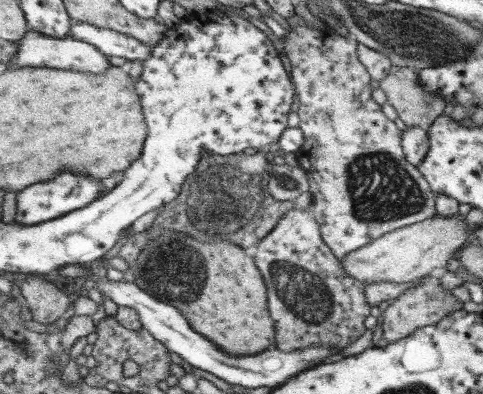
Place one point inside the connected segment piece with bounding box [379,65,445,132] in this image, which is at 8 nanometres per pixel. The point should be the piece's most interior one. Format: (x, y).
(416, 107)

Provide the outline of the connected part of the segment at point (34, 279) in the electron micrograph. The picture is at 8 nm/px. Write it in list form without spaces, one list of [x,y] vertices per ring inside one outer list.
[[[28,275],[20,287],[32,310],[33,320],[45,325],[58,322],[74,301],[56,284],[35,275]]]

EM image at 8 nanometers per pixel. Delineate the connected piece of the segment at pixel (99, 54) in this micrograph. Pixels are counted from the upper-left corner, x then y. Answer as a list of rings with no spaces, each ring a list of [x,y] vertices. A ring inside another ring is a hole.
[[[32,30],[26,35],[26,39],[20,42],[20,53],[12,64],[18,64],[20,69],[24,67],[52,67],[86,73],[92,72],[94,75],[104,75],[107,70],[113,67],[112,58],[106,56],[102,50],[92,44],[77,40],[71,35],[66,38],[54,39],[52,36],[42,35],[42,33]]]

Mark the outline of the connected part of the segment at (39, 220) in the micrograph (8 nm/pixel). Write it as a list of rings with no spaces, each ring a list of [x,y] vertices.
[[[70,170],[70,172],[64,172],[62,176],[58,176],[58,180],[54,180],[54,182],[42,182],[30,190],[20,192],[16,220],[20,224],[28,226],[42,224],[87,207],[102,196],[104,196],[102,178],[94,178],[85,172]]]

